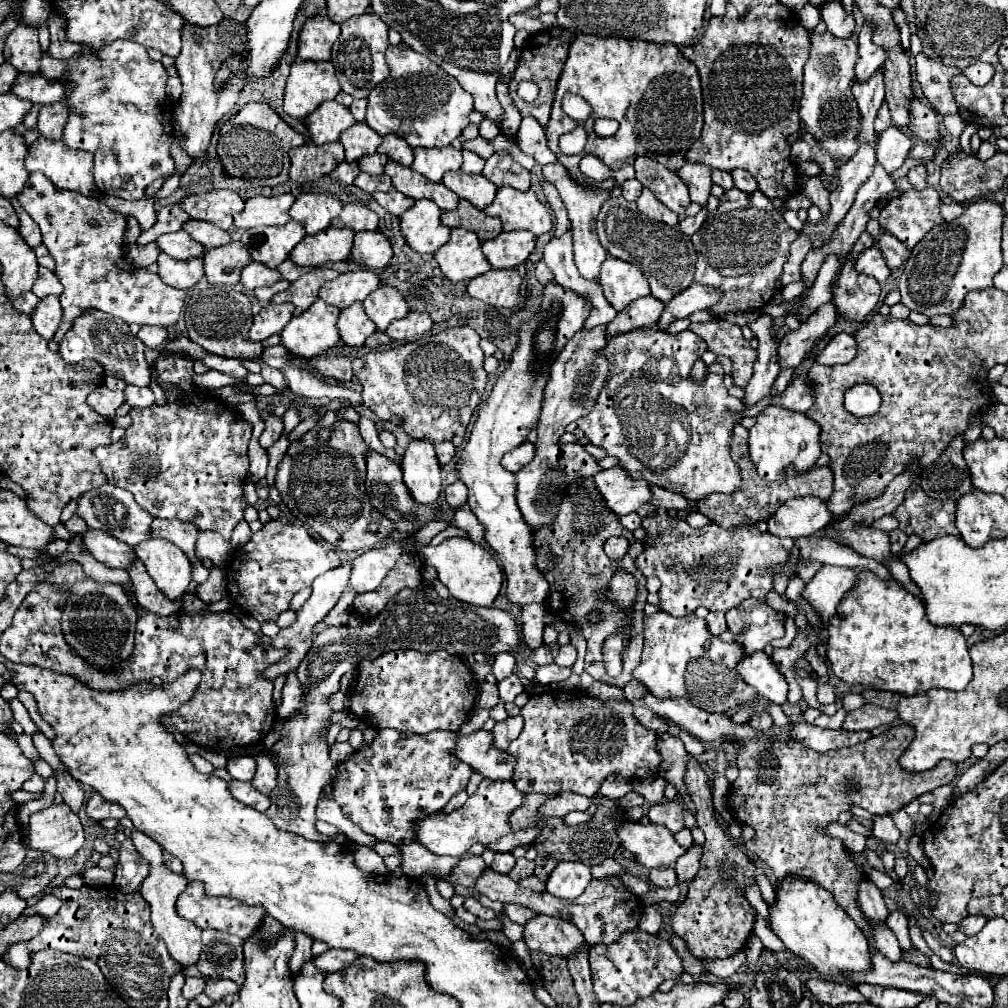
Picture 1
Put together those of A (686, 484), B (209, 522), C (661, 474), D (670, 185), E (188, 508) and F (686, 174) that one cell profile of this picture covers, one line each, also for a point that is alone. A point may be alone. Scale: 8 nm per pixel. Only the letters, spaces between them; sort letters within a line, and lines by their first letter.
A C
B E
D
F

